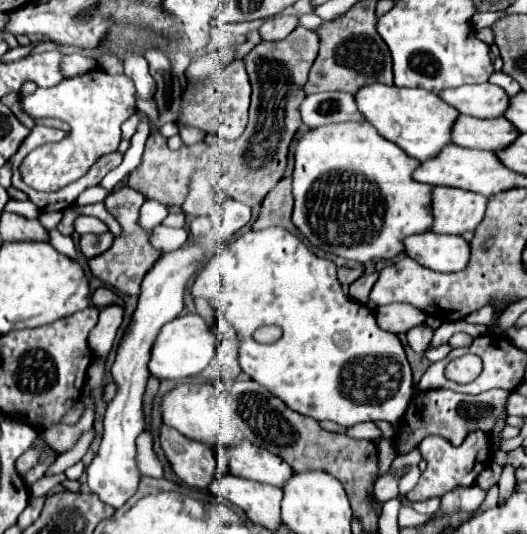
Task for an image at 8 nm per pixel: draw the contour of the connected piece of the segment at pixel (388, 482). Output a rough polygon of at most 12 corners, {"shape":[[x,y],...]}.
{"shape":[[391,473],[375,483],[379,503],[397,497],[397,479]]}

